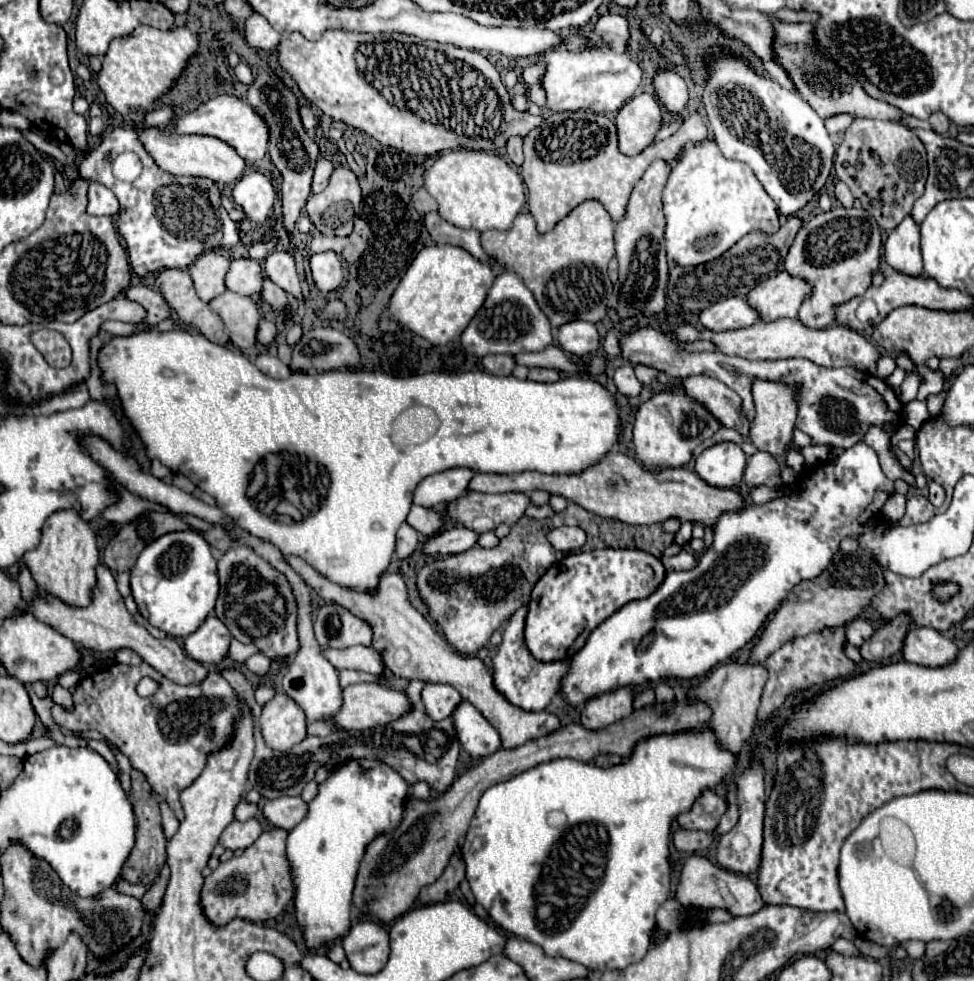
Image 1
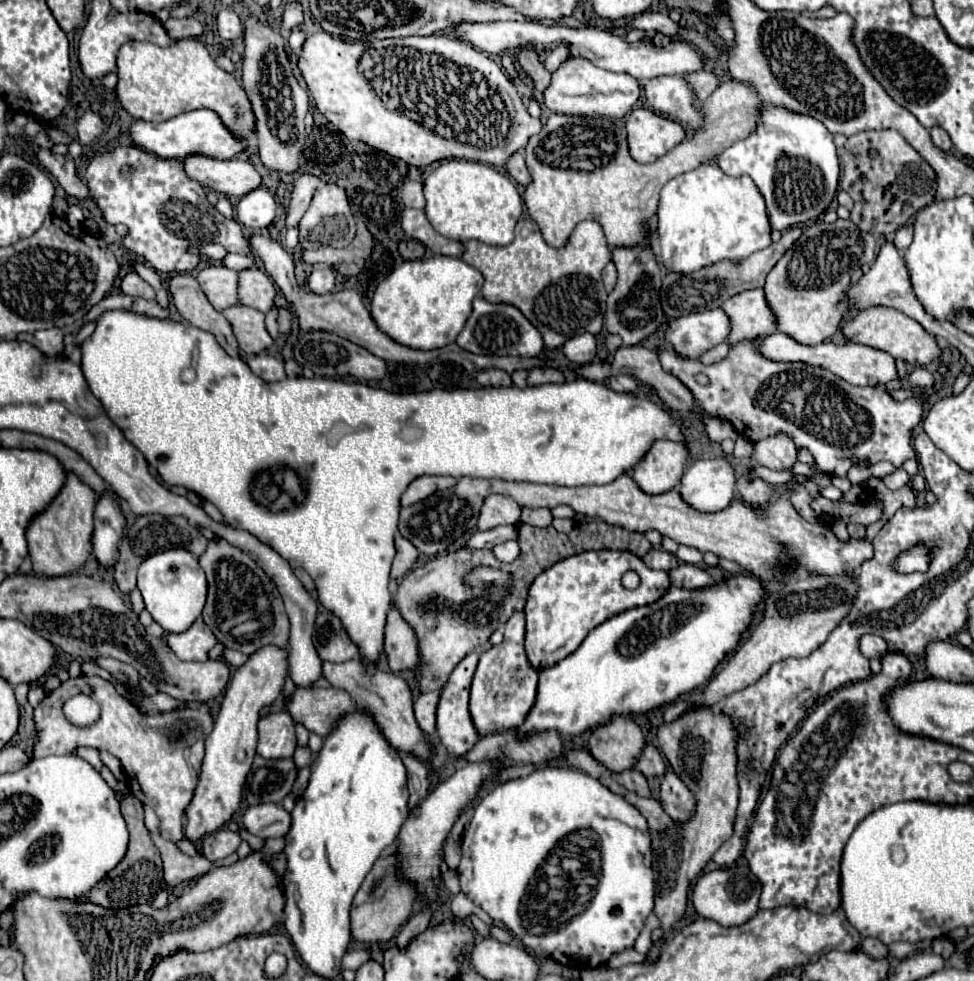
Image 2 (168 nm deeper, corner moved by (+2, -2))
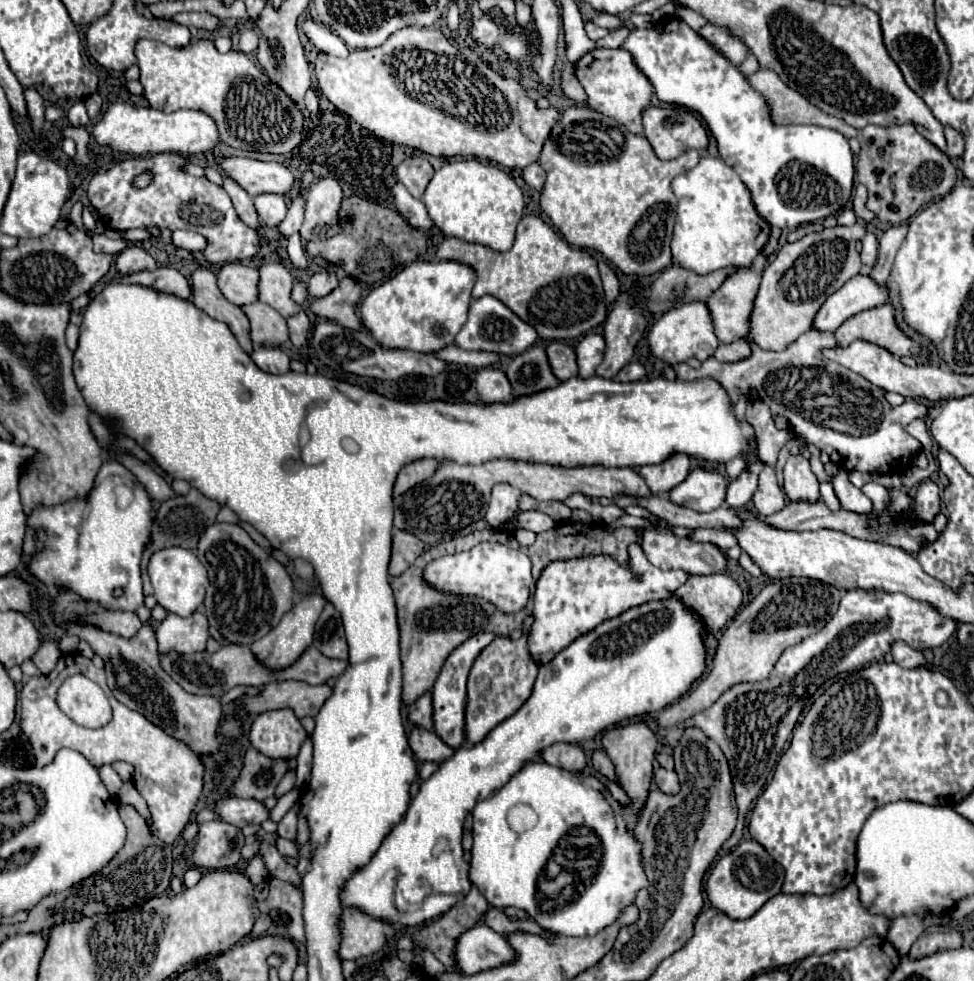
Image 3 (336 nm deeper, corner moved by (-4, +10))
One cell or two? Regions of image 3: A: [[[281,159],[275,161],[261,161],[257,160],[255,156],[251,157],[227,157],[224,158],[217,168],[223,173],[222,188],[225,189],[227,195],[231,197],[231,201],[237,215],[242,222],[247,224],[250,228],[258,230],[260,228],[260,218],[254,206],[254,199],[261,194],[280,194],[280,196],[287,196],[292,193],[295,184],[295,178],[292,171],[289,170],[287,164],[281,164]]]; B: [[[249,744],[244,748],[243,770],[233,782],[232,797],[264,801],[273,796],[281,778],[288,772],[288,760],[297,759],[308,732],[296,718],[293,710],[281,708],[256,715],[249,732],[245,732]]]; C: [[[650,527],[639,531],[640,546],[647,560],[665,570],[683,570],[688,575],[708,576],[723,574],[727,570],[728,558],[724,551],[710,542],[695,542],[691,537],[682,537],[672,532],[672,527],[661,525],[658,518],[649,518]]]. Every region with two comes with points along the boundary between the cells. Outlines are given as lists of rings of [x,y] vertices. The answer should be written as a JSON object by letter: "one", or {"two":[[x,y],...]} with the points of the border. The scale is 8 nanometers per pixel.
{"A":{"two":[[223,175],[232,177],[254,198]]},"B":{"two":[[248,744],[268,757],[273,759],[284,758],[287,761]]},"C":"one"}

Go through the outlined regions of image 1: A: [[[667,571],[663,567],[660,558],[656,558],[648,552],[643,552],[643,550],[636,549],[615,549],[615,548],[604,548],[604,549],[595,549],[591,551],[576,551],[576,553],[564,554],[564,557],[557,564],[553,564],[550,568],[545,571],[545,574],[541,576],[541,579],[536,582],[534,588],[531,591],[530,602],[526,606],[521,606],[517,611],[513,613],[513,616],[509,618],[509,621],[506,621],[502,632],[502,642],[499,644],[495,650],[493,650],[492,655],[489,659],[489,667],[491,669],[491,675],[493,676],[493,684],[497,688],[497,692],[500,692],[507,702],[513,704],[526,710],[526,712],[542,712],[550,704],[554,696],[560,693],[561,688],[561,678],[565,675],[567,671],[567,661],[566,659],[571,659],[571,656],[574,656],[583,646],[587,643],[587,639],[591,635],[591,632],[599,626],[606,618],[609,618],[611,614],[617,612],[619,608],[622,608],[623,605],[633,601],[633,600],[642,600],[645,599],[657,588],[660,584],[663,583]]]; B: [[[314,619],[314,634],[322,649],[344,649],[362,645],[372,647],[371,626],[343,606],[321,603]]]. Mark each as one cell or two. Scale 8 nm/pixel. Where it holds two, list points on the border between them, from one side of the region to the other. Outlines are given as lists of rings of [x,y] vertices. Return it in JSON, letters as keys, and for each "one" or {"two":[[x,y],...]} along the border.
{"A":{"two":[[526,606],[527,613],[524,619],[523,638],[527,650],[540,661],[565,659]]},"B":"one"}

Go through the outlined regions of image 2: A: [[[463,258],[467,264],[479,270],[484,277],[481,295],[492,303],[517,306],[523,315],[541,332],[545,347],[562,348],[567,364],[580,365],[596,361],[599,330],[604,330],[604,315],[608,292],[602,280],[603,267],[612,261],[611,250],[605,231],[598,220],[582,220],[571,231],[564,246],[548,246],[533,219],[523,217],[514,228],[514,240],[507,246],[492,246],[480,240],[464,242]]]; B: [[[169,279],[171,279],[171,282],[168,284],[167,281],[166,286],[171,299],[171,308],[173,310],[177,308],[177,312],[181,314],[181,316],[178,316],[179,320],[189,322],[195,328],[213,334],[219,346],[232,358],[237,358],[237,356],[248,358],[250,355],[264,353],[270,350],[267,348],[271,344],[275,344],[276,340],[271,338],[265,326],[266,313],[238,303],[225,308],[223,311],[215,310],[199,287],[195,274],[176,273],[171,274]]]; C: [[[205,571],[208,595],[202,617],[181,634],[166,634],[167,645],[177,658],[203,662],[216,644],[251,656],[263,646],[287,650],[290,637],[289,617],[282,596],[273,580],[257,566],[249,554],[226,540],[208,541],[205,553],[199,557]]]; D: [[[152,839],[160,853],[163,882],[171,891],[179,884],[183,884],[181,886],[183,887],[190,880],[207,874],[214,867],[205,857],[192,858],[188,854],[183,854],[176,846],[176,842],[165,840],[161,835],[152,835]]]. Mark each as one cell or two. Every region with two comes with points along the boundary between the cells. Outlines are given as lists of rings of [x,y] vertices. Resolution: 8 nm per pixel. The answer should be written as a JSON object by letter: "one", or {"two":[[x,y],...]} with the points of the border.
{"A":{"two":[[597,336],[589,331],[584,331],[573,335],[562,347]]},"B":{"two":[[222,311],[222,315],[227,320],[235,336],[237,349],[241,355]]},"C":{"two":[[202,616],[204,623],[218,642]]},"D":"one"}

